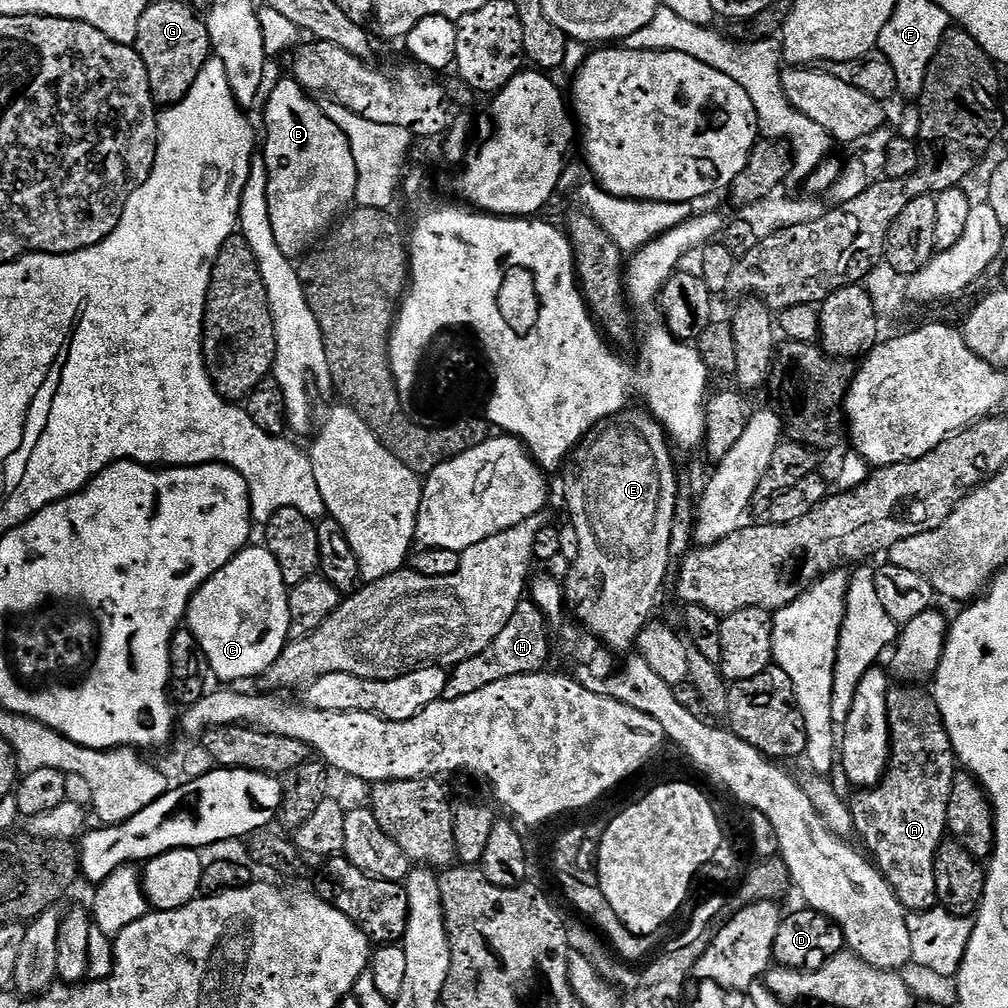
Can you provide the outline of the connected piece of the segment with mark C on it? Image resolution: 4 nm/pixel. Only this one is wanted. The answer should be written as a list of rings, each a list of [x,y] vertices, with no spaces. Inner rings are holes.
[[[248,546],[195,592],[188,603],[186,626],[202,646],[217,681],[220,679],[224,682],[238,682],[267,673],[291,635],[288,589],[289,585],[282,578],[282,570],[268,548]]]

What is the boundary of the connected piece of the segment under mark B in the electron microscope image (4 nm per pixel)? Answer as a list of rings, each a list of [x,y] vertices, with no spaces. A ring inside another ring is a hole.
[[[287,79],[273,86],[264,104],[262,155],[268,175],[268,209],[274,242],[278,242],[282,254],[300,258],[353,203],[359,174],[346,134],[331,121],[319,103],[312,101],[315,99],[302,85],[295,79]]]

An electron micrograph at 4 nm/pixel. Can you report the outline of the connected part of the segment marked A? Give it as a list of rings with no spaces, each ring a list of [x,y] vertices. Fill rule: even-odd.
[[[892,686],[888,689],[888,729],[892,746],[888,754],[888,769],[885,770],[884,776],[880,783],[874,788],[865,788],[855,793],[856,797],[850,800],[852,810],[852,826],[855,835],[860,835],[862,843],[868,847],[867,855],[874,861],[876,868],[882,873],[884,879],[889,883],[897,900],[903,905],[905,911],[923,912],[937,905],[936,890],[934,883],[934,862],[936,861],[936,852],[946,838],[946,829],[948,819],[946,818],[946,806],[950,802],[950,786],[958,771],[958,761],[955,752],[952,751],[952,743],[948,737],[948,731],[944,725],[942,714],[936,705],[935,695],[931,691],[923,692],[925,689],[920,686]]]

